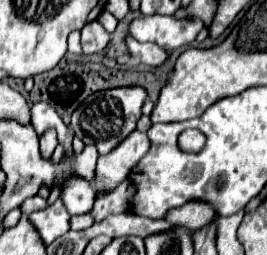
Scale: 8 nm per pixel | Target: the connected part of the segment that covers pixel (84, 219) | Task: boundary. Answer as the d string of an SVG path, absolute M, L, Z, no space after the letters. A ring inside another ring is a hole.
M78 214L78 216L70 218L70 228L74 228L74 230L86 230L92 224L94 224L94 220L90 214Z

